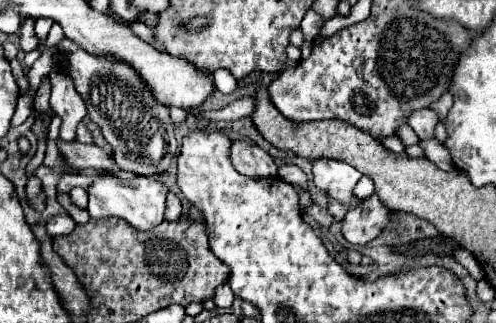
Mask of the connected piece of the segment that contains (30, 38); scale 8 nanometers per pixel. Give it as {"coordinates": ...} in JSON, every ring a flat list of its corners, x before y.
{"coordinates":[[26,18,26,20,22,22,22,28,20,28,20,48,22,48,24,52,32,52,32,50,38,46,38,42,36,42,36,38,34,38,32,24,34,24,34,20,32,20,32,18]]}

